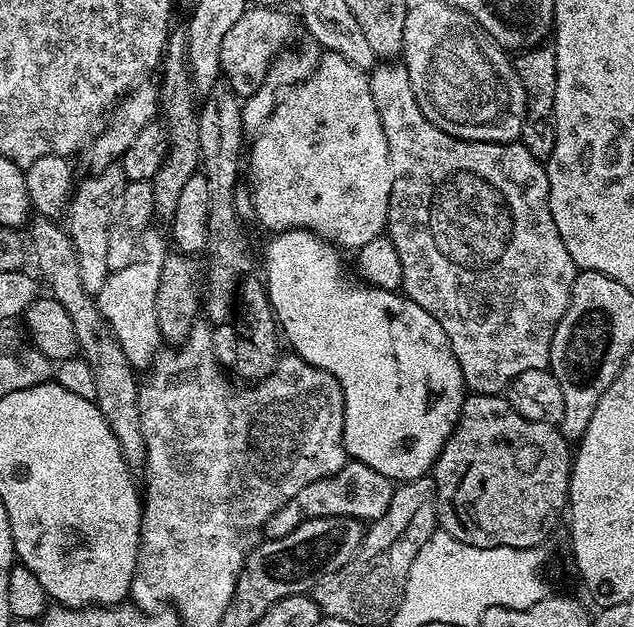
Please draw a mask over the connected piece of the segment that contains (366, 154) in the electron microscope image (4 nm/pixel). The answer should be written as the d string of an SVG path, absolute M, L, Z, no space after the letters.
M325 52L320 66L278 103L269 121L254 136L247 160L253 163L257 179L253 184L253 208L263 227L273 228L274 233L303 228L341 250L359 250L386 231L395 173L366 69L347 62L337 52Z

